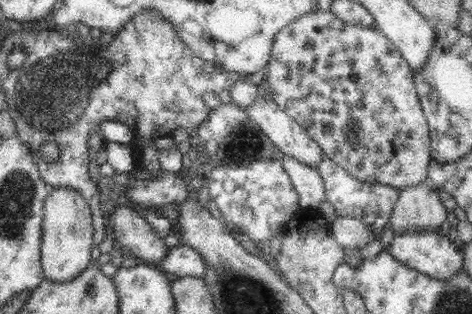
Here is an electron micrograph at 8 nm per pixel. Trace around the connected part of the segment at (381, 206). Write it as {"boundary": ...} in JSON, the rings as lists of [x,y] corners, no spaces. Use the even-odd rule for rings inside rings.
{"boundary":[[[325,154],[318,167],[320,174],[324,177],[327,201],[330,202],[336,215],[359,218],[364,221],[374,231],[376,237],[371,243],[361,248],[359,253],[365,258],[377,257],[386,247],[381,245],[379,235],[383,227],[391,221],[392,213],[400,200],[400,189],[391,185],[371,184],[361,181],[360,178],[353,177],[344,166],[339,165],[333,158]]]}

